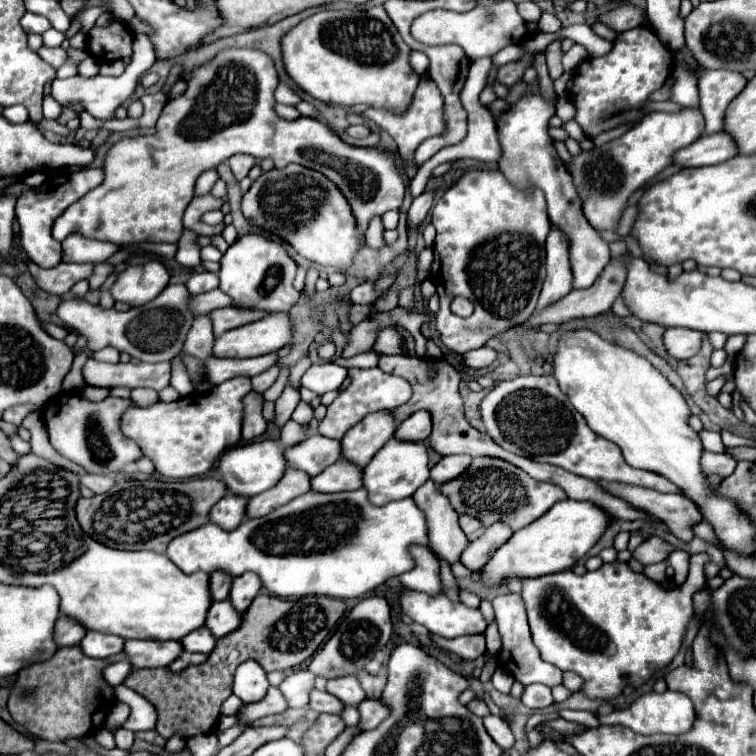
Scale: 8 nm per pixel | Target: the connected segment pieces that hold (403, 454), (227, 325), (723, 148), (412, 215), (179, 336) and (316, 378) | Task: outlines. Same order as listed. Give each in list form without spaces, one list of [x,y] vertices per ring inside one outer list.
[[[394,438],[388,440],[386,446],[382,446],[374,454],[374,458],[364,468],[364,474],[362,474],[364,488],[368,490],[368,500],[376,506],[388,504],[392,500],[410,498],[428,478],[430,478],[430,468],[428,468],[426,446],[420,442],[400,442]]]
[[[220,308],[220,310],[212,310],[212,324],[214,324],[214,334],[222,334],[226,330],[234,330],[240,328],[244,324],[256,322],[264,316],[268,316],[266,310],[242,310],[242,308]]]
[[[720,132],[698,138],[690,146],[678,150],[672,160],[676,166],[710,166],[730,160],[732,156],[736,156],[736,152],[738,150],[730,140],[730,136],[726,132]]]
[[[428,190],[428,192],[422,192],[420,196],[414,198],[410,212],[408,212],[408,226],[414,226],[414,228],[420,226],[420,222],[426,218],[428,210],[432,208],[434,196],[436,196],[436,190]]]
[[[168,284],[158,298],[126,312],[118,312],[114,308],[102,310],[100,306],[92,306],[82,298],[70,298],[58,306],[58,316],[74,330],[88,336],[90,350],[114,346],[120,352],[128,352],[132,358],[138,358],[142,362],[164,362],[176,358],[182,352],[186,334],[194,322],[190,292],[184,284]]]
[[[334,362],[316,364],[310,366],[302,376],[302,386],[310,388],[316,394],[326,394],[330,390],[336,390],[342,386],[348,370],[342,366],[336,366]]]

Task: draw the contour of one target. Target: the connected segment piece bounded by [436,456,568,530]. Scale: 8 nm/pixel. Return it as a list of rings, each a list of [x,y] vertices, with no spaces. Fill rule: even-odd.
[[[488,456],[474,458],[472,464],[466,468],[466,472],[456,476],[454,480],[448,480],[436,486],[438,486],[438,492],[450,500],[452,508],[458,514],[468,514],[480,520],[484,526],[492,526],[494,522],[504,522],[512,530],[520,530],[528,526],[530,522],[540,518],[544,512],[548,512],[556,502],[568,498],[560,486],[534,480],[514,464],[502,458],[488,458]]]

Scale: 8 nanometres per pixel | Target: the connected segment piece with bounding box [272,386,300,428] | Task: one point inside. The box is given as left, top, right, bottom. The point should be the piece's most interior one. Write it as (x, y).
(285, 405)

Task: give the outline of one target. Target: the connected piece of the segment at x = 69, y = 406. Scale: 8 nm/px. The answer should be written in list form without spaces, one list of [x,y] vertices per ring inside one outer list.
[[[62,392],[42,408],[42,420],[48,428],[50,444],[58,454],[80,464],[90,474],[108,474],[142,458],[142,448],[120,430],[122,414],[130,406],[134,406],[132,398],[106,396],[102,402],[92,402],[78,392]]]

